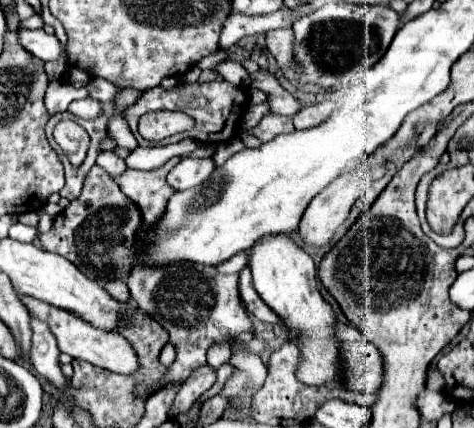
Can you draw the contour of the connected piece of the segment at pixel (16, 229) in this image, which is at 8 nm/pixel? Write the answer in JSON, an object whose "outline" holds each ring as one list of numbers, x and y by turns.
{"outline":[[16,223,10,227,10,239,18,239,22,243,32,243,36,239,36,235,38,235,36,227,28,227,22,223]]}

